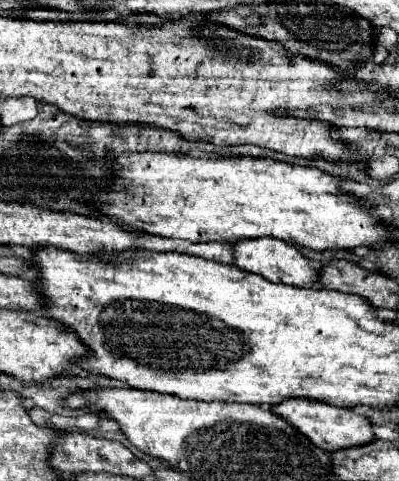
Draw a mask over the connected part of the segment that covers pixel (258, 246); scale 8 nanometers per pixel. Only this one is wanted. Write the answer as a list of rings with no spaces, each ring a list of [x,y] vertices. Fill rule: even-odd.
[[[253,238],[253,240],[243,240],[233,244],[233,264],[245,272],[259,274],[267,278],[269,282],[281,282],[289,286],[299,286],[299,288],[313,288],[317,286],[317,270],[309,266],[309,260],[301,256],[301,252],[277,238]]]

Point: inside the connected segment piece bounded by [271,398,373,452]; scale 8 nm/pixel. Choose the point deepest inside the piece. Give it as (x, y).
(331, 428)

